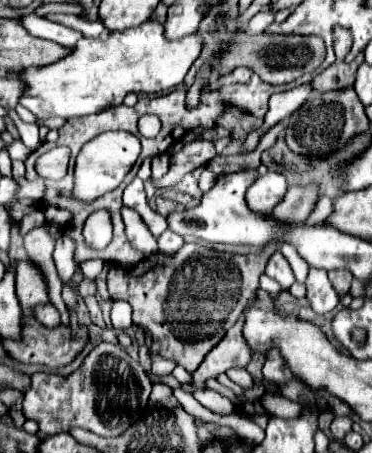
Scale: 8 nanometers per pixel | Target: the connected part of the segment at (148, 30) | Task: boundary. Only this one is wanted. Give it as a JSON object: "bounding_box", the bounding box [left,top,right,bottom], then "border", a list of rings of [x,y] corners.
{"bounding_box":[18,19,202,119],"border":[[[152,19],[124,33],[104,33],[100,39],[80,39],[70,55],[50,65],[30,67],[18,73],[24,83],[18,103],[30,109],[36,119],[70,119],[100,113],[108,107],[120,105],[130,91],[148,95],[174,89],[184,81],[184,75],[200,49],[202,39],[198,35],[168,41],[164,37],[164,27]]]}

